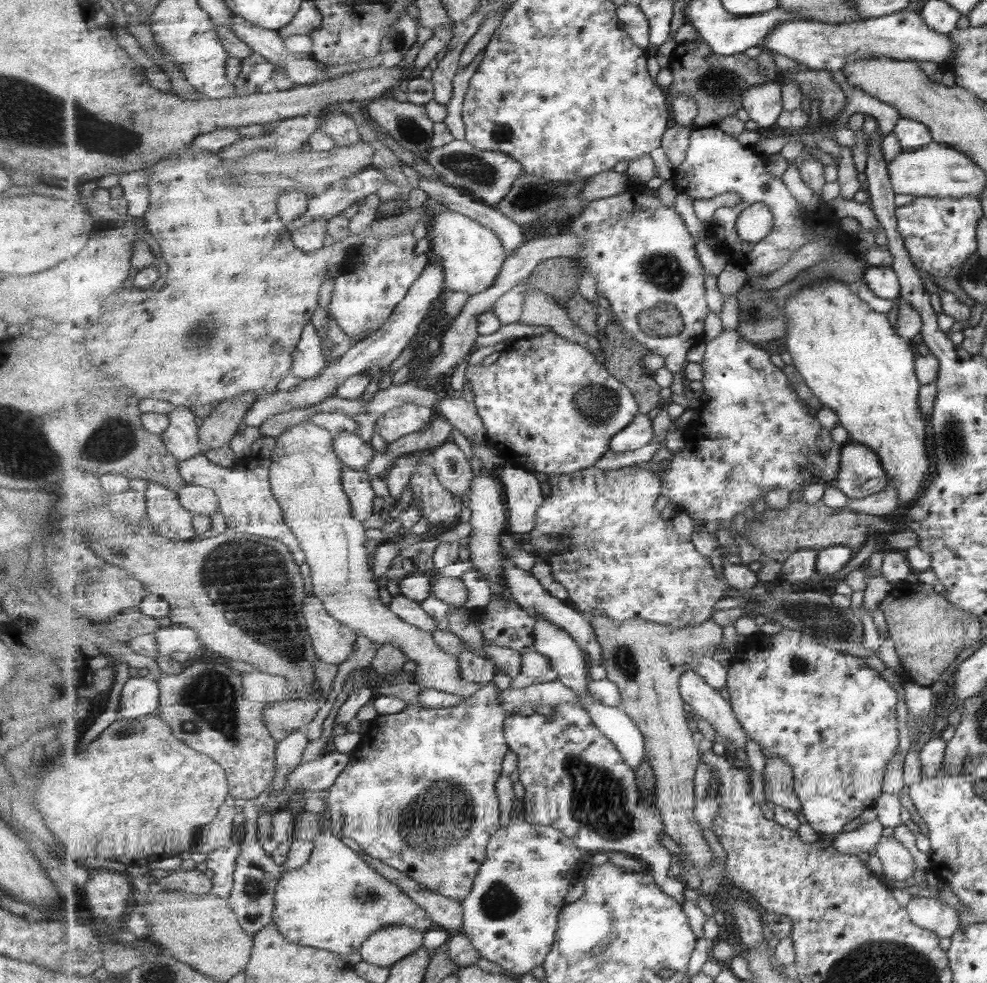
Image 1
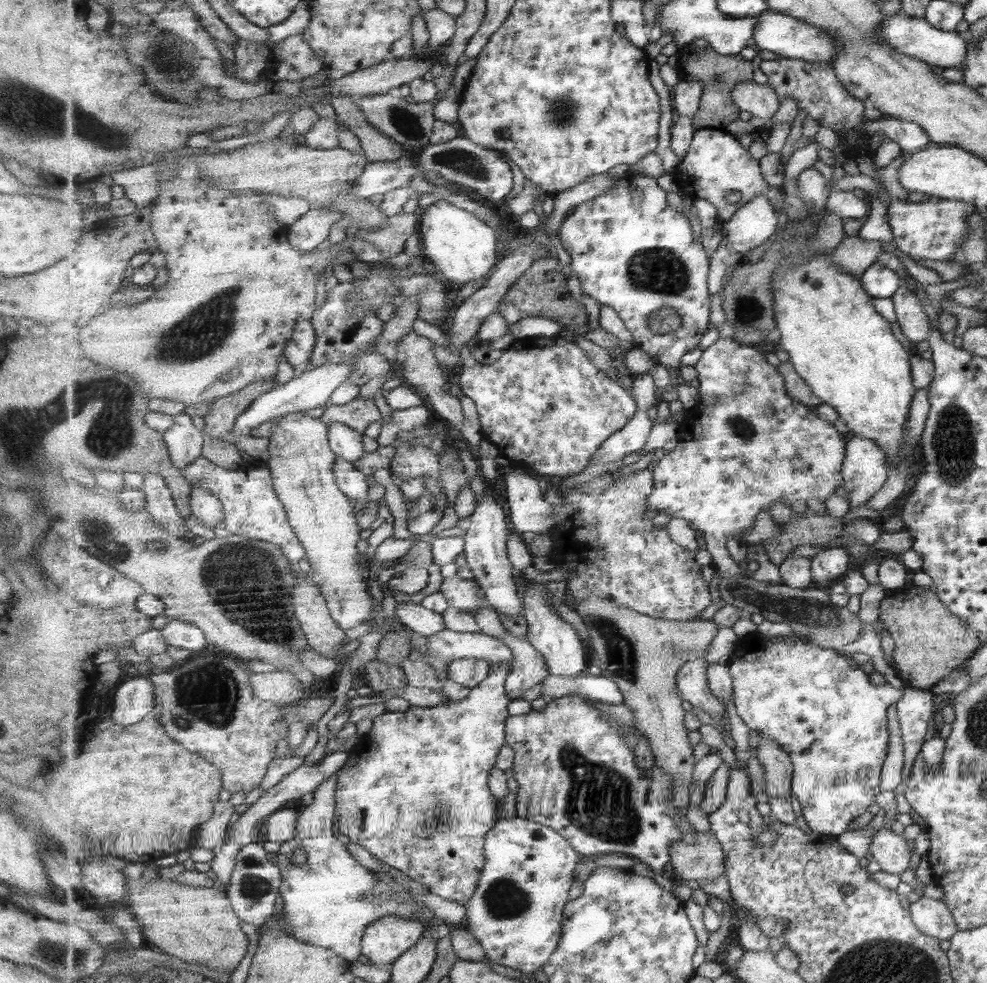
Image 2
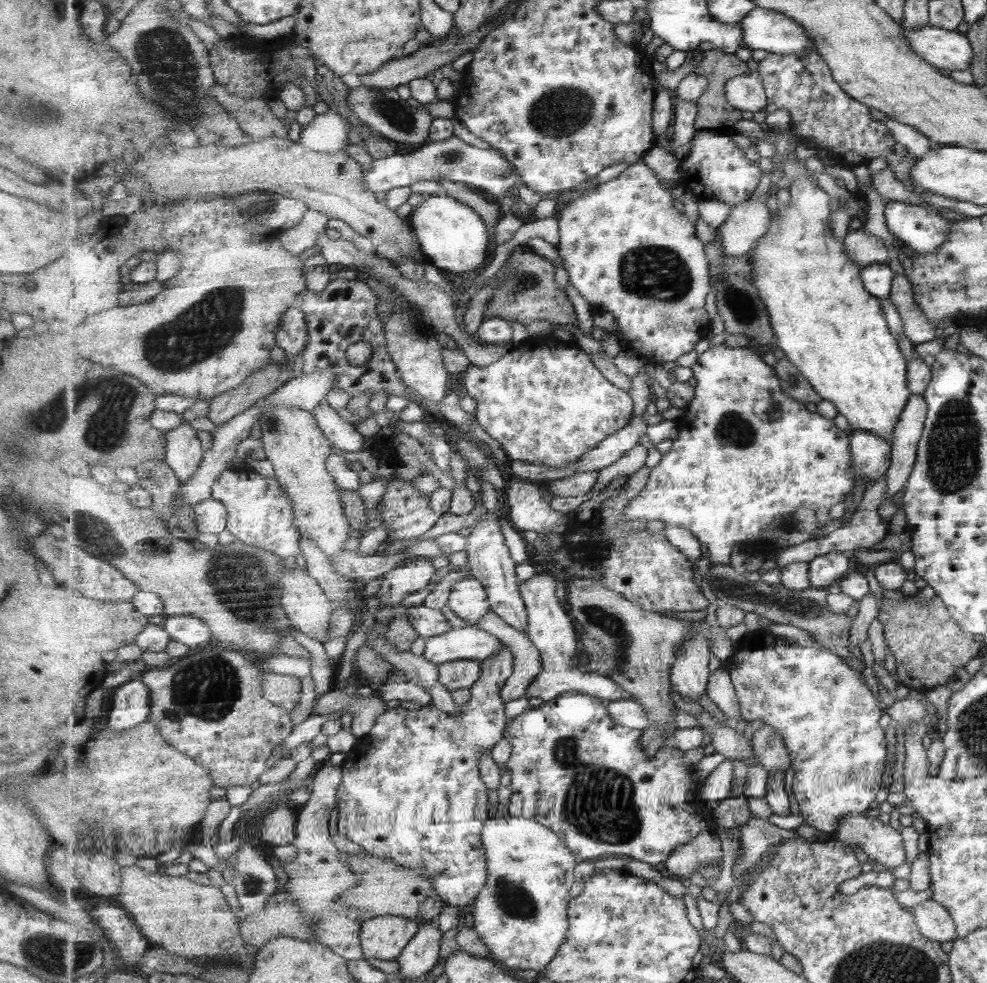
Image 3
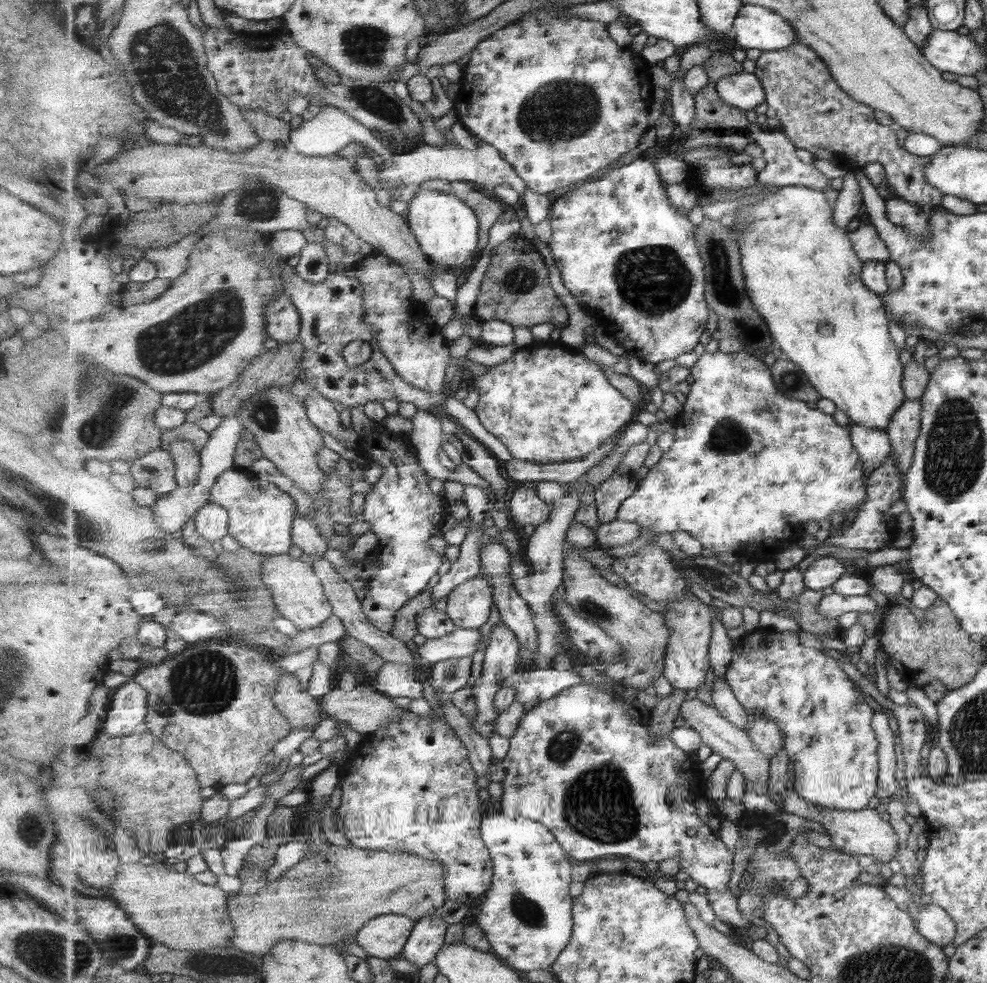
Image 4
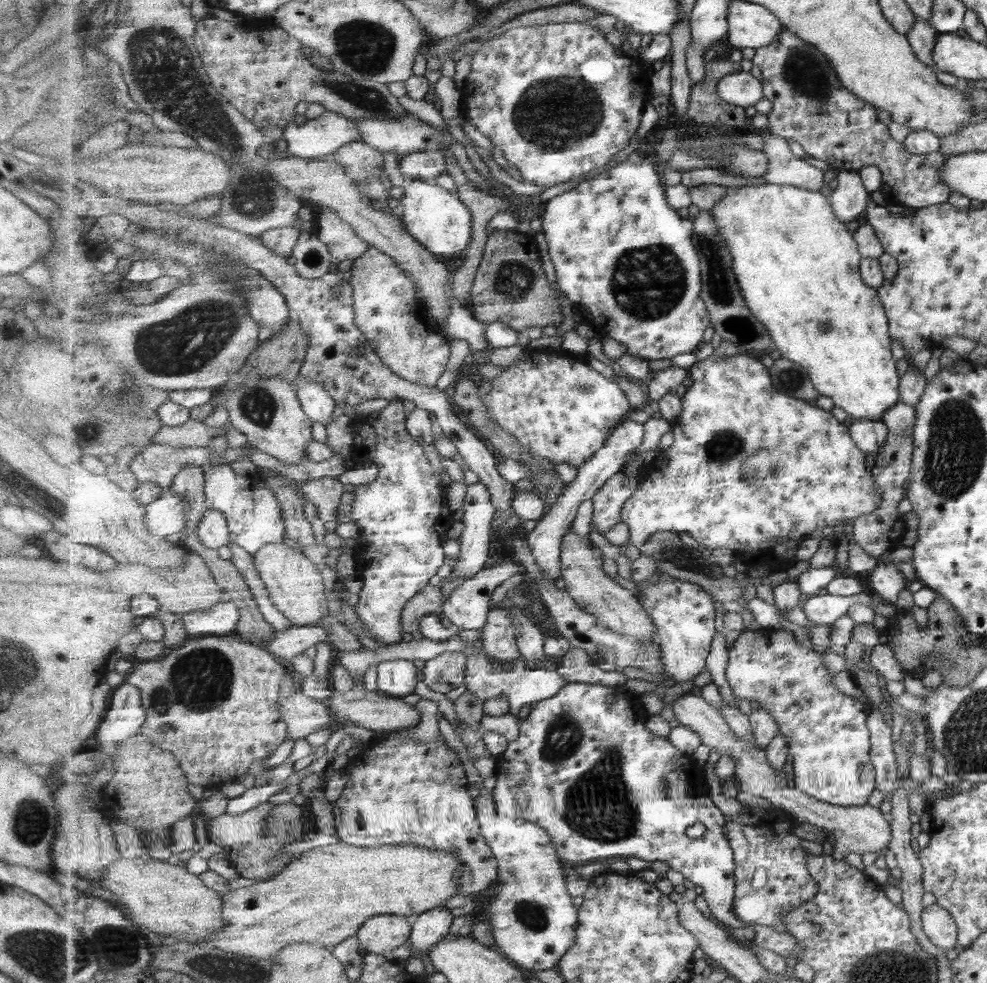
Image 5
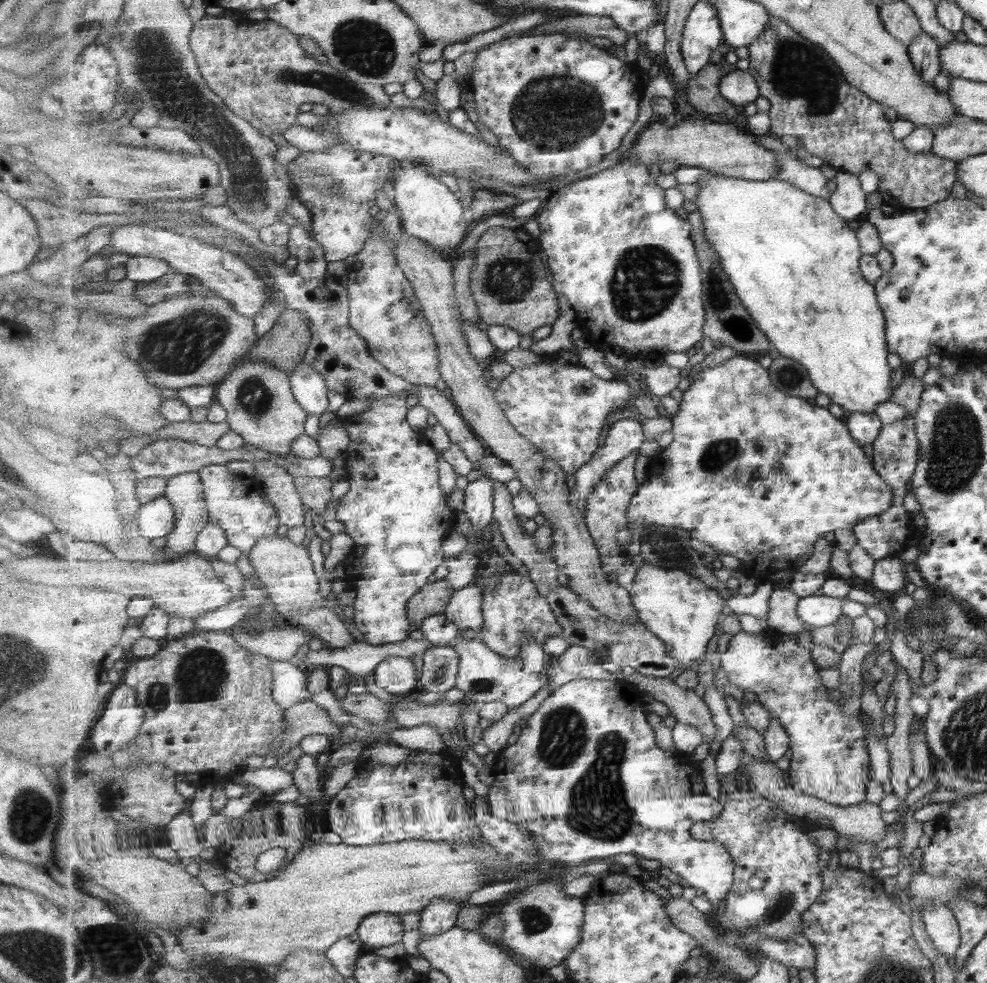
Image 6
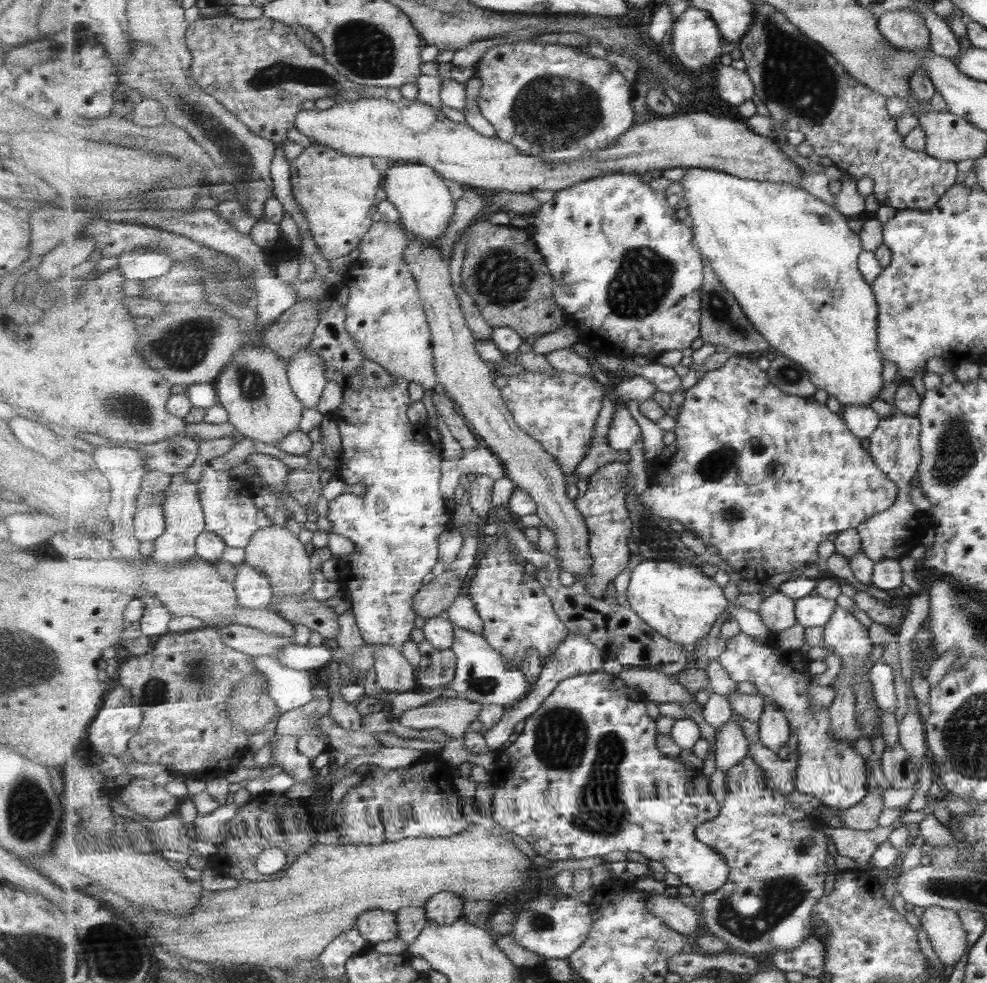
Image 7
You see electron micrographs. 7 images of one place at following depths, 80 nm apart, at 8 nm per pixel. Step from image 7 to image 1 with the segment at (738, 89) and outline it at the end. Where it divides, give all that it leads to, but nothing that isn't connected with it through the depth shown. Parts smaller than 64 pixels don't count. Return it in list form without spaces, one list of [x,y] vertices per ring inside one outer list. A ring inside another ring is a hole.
[[[776,79],[770,80],[763,86],[749,88],[741,96],[744,110],[749,114],[751,120],[757,123],[759,131],[777,123],[777,119],[783,112],[782,85]]]

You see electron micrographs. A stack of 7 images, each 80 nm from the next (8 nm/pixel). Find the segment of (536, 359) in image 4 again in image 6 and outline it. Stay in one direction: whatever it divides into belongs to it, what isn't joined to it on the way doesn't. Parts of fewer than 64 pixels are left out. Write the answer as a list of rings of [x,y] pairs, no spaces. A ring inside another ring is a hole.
[[[549,355],[540,357],[540,363],[523,369],[517,368],[503,379],[495,390],[496,397],[507,412],[511,424],[517,428],[517,432],[551,456],[567,475],[574,476],[598,451],[599,434],[602,426],[605,426],[603,421],[609,416],[609,412],[630,408],[629,402],[636,394],[631,392],[631,386],[626,381],[604,380],[581,365],[561,364]]]

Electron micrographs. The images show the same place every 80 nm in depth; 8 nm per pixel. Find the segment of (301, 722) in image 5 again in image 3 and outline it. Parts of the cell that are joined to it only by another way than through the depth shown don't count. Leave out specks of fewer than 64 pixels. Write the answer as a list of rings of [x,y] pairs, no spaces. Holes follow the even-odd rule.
[[[266,673],[264,680],[265,696],[273,704],[281,705],[292,712],[302,699],[302,679],[277,673]]]

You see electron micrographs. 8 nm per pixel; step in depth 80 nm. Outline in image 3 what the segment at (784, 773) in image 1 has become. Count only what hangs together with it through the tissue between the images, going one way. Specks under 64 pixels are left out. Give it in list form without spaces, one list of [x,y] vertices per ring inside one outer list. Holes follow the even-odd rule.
[[[764,724],[750,737],[760,764],[768,772],[785,771],[792,766],[785,739],[776,728]]]

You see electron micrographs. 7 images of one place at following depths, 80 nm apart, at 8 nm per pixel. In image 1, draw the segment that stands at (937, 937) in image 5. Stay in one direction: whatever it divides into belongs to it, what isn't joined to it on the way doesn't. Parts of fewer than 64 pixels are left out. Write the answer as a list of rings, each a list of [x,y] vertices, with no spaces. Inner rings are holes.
[[[911,897],[905,907],[912,924],[933,932],[938,938],[950,938],[960,927],[960,916],[935,897]]]

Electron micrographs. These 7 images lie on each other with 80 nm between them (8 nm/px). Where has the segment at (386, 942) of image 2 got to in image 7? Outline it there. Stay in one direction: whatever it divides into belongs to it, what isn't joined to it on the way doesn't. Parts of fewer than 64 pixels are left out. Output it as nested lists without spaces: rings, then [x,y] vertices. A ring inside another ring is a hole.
[[[373,909],[365,912],[357,918],[355,927],[371,946],[399,936],[397,916],[388,910]]]

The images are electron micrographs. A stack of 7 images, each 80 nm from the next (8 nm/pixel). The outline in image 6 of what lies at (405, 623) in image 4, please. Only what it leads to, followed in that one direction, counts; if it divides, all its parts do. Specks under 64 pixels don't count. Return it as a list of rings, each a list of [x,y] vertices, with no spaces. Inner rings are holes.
[[[440,579],[427,584],[419,591],[408,604],[409,620],[413,624],[420,624],[430,616],[443,615],[447,610],[456,590],[447,580]]]

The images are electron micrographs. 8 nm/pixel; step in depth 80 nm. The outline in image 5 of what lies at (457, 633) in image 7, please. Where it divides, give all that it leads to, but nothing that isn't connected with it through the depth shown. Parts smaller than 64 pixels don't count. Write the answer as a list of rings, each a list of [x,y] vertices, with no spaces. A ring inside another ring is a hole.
[[[468,646],[464,653],[467,655],[467,664],[465,665],[465,680],[467,691],[474,692],[476,696],[484,702],[493,698],[506,697],[510,702],[510,713],[518,718],[523,710],[523,706],[528,704],[533,706],[539,701],[553,698],[563,686],[567,683],[566,678],[557,671],[549,671],[537,668],[529,670],[526,660],[521,656],[512,663],[502,663],[496,658],[490,657],[482,646],[482,650]]]

